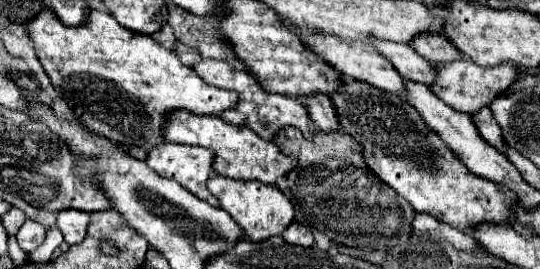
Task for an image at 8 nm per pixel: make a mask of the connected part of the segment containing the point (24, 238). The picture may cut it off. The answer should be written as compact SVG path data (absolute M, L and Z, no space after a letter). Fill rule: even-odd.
M26 219L24 225L20 227L18 235L16 235L20 249L26 251L26 253L32 253L36 247L40 247L44 237L46 237L46 227L32 221L32 219Z

